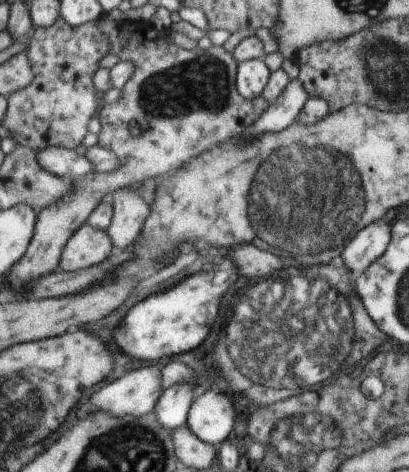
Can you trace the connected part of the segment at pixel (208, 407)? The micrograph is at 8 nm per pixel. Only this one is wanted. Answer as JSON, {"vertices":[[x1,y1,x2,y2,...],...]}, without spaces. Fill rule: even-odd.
{"vertices":[[212,388,207,389,201,396,192,401,187,424,189,429,201,441,218,447,223,440,227,440,231,431,233,431,233,423,235,423,235,407,231,399,219,391]]}

